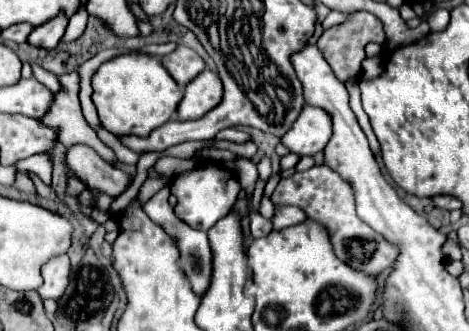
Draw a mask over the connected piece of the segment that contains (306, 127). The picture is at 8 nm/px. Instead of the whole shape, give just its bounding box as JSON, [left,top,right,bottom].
[282,105,332,157]

